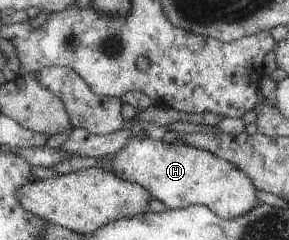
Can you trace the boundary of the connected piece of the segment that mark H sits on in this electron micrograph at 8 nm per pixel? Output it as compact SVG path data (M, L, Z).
M141 124L130 126L132 137L114 159L110 161L114 174L120 179L145 187L156 199L170 209L185 208L200 204L211 208L224 219L237 218L256 207L258 190L252 179L228 160L212 152L149 138Z

